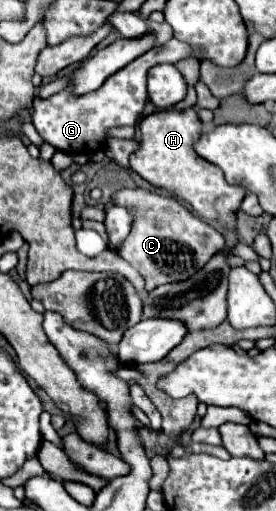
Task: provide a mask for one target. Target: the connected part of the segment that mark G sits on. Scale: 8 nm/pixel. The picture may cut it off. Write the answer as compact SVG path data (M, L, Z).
M170 40L162 46L154 46L146 54L132 60L126 68L112 74L110 80L106 80L98 90L76 96L70 88L50 96L50 98L34 98L34 112L32 122L38 130L38 134L44 138L44 142L52 144L56 150L66 154L92 154L98 148L104 148L104 142L110 138L110 130L118 126L136 126L138 118L144 112L144 106L148 102L146 92L146 72L150 66L170 62L176 64L182 58L190 58L194 52L190 52L188 44L182 44L180 40Z

